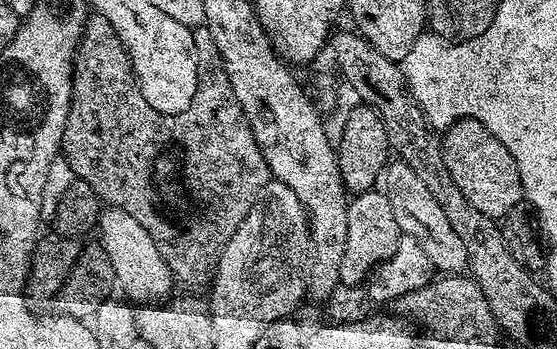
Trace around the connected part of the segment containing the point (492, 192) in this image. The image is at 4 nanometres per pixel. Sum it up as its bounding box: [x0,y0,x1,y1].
[441,118,525,219]

